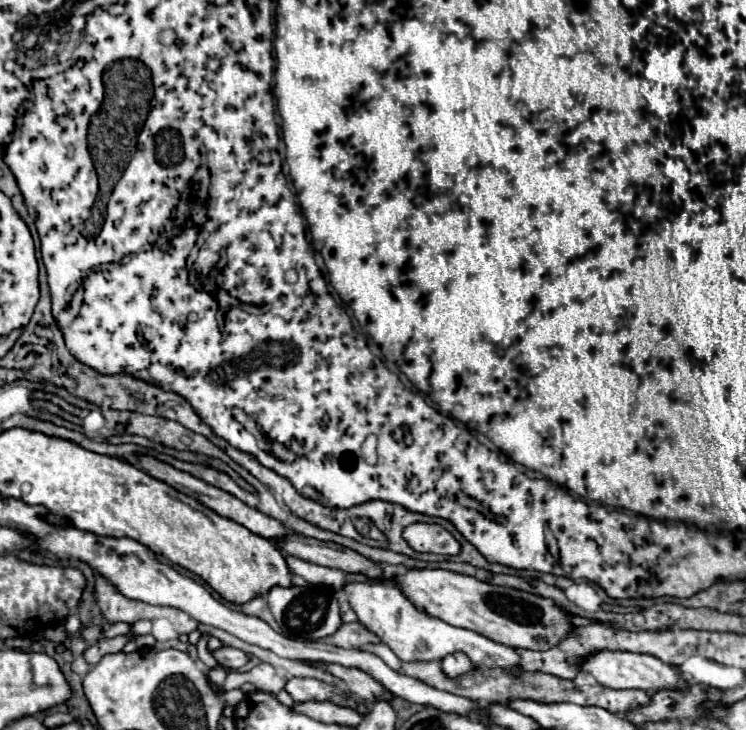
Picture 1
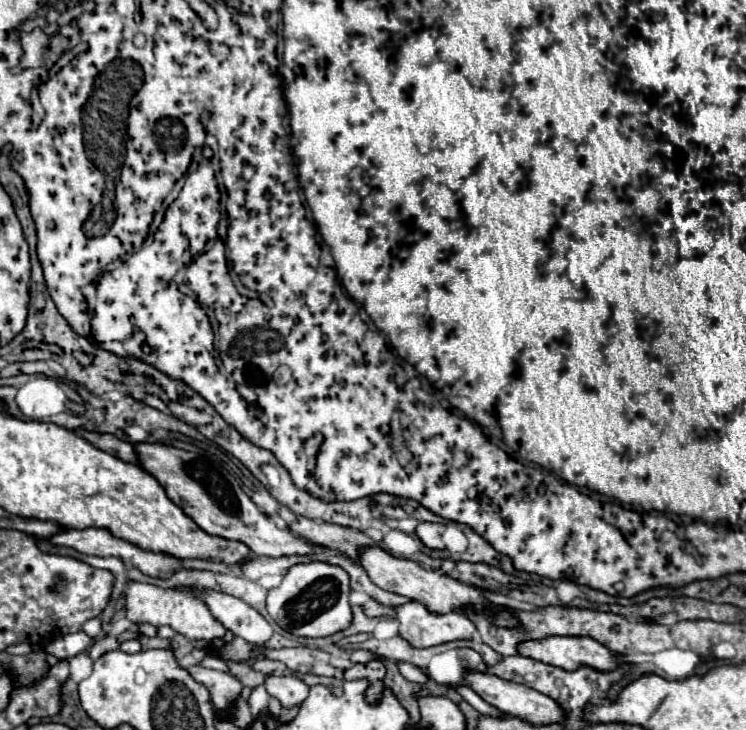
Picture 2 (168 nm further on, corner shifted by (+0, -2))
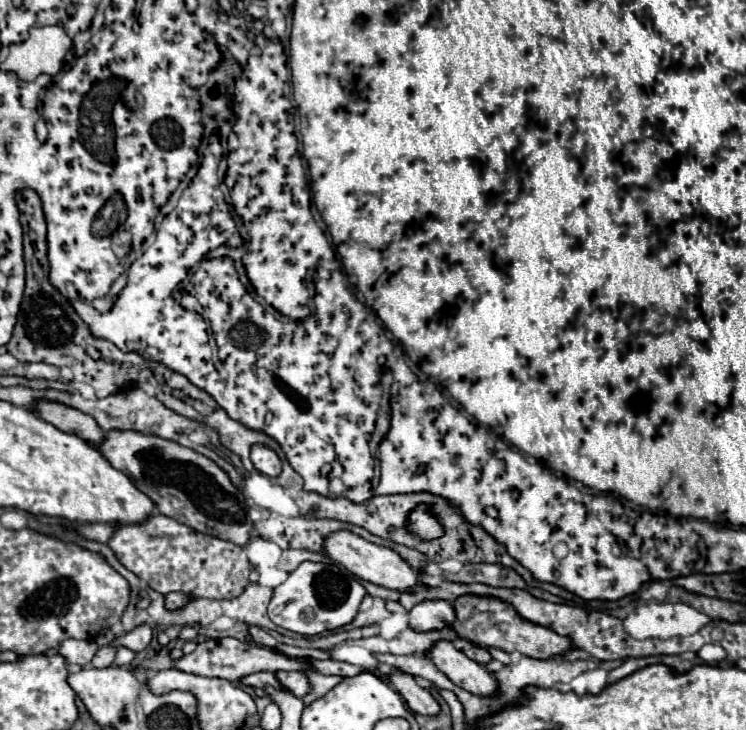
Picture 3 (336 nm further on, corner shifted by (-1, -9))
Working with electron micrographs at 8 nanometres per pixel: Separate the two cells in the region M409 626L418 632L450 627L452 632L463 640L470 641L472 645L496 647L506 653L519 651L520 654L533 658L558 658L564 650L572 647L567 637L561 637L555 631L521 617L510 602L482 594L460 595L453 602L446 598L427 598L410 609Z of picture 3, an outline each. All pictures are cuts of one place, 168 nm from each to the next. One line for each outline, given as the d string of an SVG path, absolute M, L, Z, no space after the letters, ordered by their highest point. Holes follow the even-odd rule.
M482 594L460 595L452 602L452 612L455 614L455 621L449 626L452 632L463 640L470 641L472 645L496 647L506 653L519 651L520 654L533 658L558 658L564 650L572 647L567 637L561 637L555 631L521 617L514 606L502 598Z
M427 598L410 609L409 626L418 632L448 628L452 621L455 621L452 601L446 598Z

